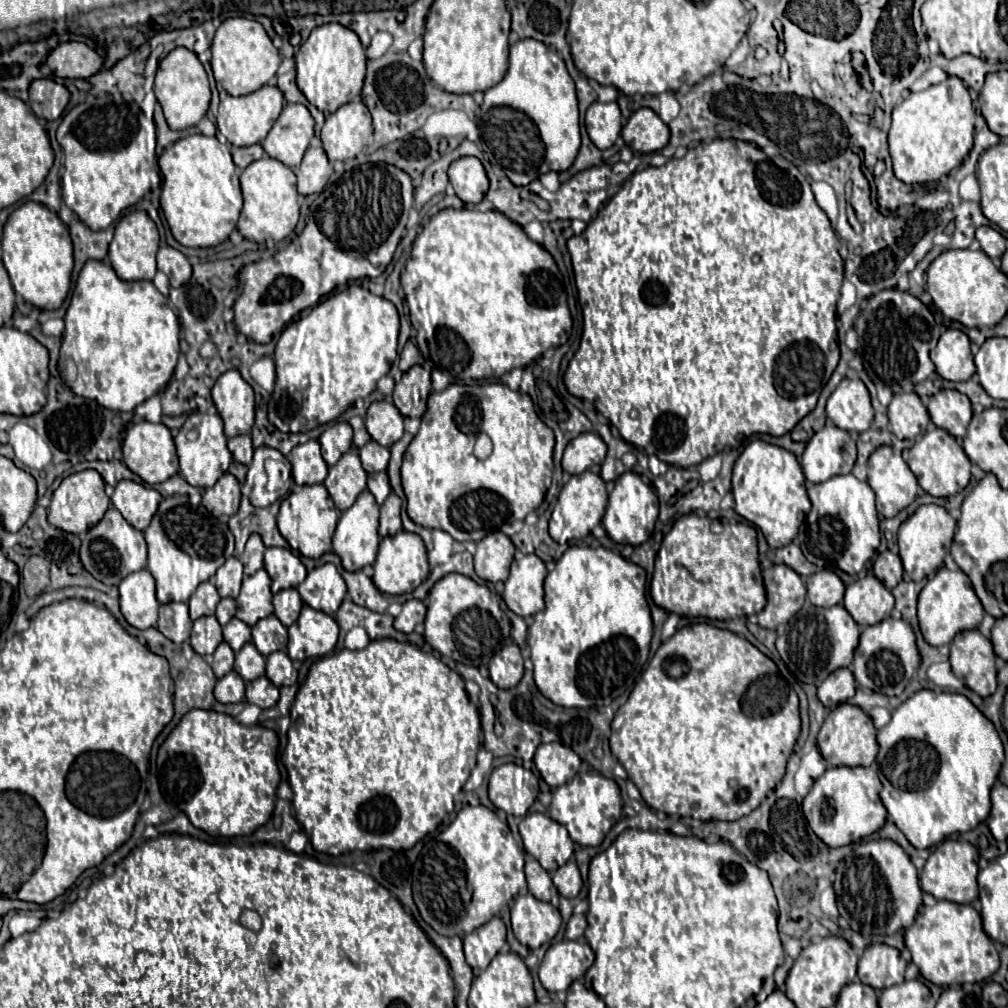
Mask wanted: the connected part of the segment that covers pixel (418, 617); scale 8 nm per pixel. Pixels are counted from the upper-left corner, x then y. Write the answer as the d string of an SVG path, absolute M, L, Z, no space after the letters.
M410 599L402 605L402 613L394 619L394 629L402 633L412 633L424 623L424 615L426 615L424 603L418 599Z

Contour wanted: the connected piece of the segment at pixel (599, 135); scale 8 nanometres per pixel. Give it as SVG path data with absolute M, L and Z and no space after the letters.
M592 103L586 113L586 131L598 149L608 149L616 143L622 129L622 115L616 103Z

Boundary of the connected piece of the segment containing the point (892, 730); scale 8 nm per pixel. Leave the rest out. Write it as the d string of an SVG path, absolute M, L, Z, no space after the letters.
M922 689L892 711L892 719L878 731L878 765L884 789L880 799L894 825L916 849L928 849L952 833L972 831L990 813L990 789L1004 761L1002 741L988 717L984 717L968 697Z

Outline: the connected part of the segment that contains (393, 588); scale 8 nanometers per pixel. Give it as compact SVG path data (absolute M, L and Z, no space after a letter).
M400 531L392 537L384 537L380 541L380 549L374 561L374 585L388 595L402 595L412 593L424 579L428 577L428 559L426 559L426 547L422 539L414 533Z

